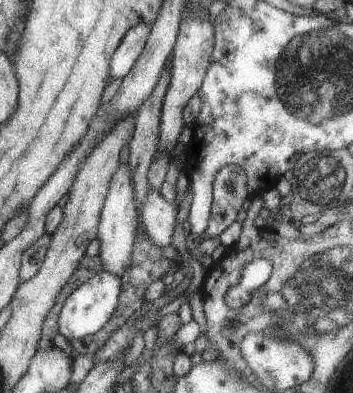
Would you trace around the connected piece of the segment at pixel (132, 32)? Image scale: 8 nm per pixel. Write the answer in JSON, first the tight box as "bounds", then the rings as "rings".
{"bounds":[108,23,150,79],"rings":[[[137,23],[123,34],[109,59],[108,78],[122,79],[131,70],[149,33],[150,26],[147,23]]]}

